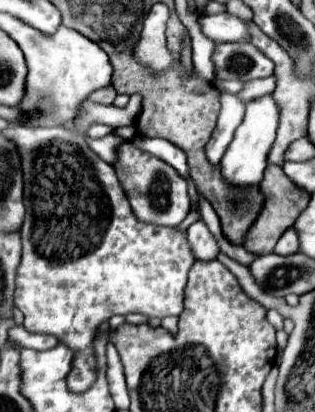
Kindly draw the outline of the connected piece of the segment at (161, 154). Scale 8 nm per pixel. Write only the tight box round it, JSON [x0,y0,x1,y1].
[131,135,189,177]

